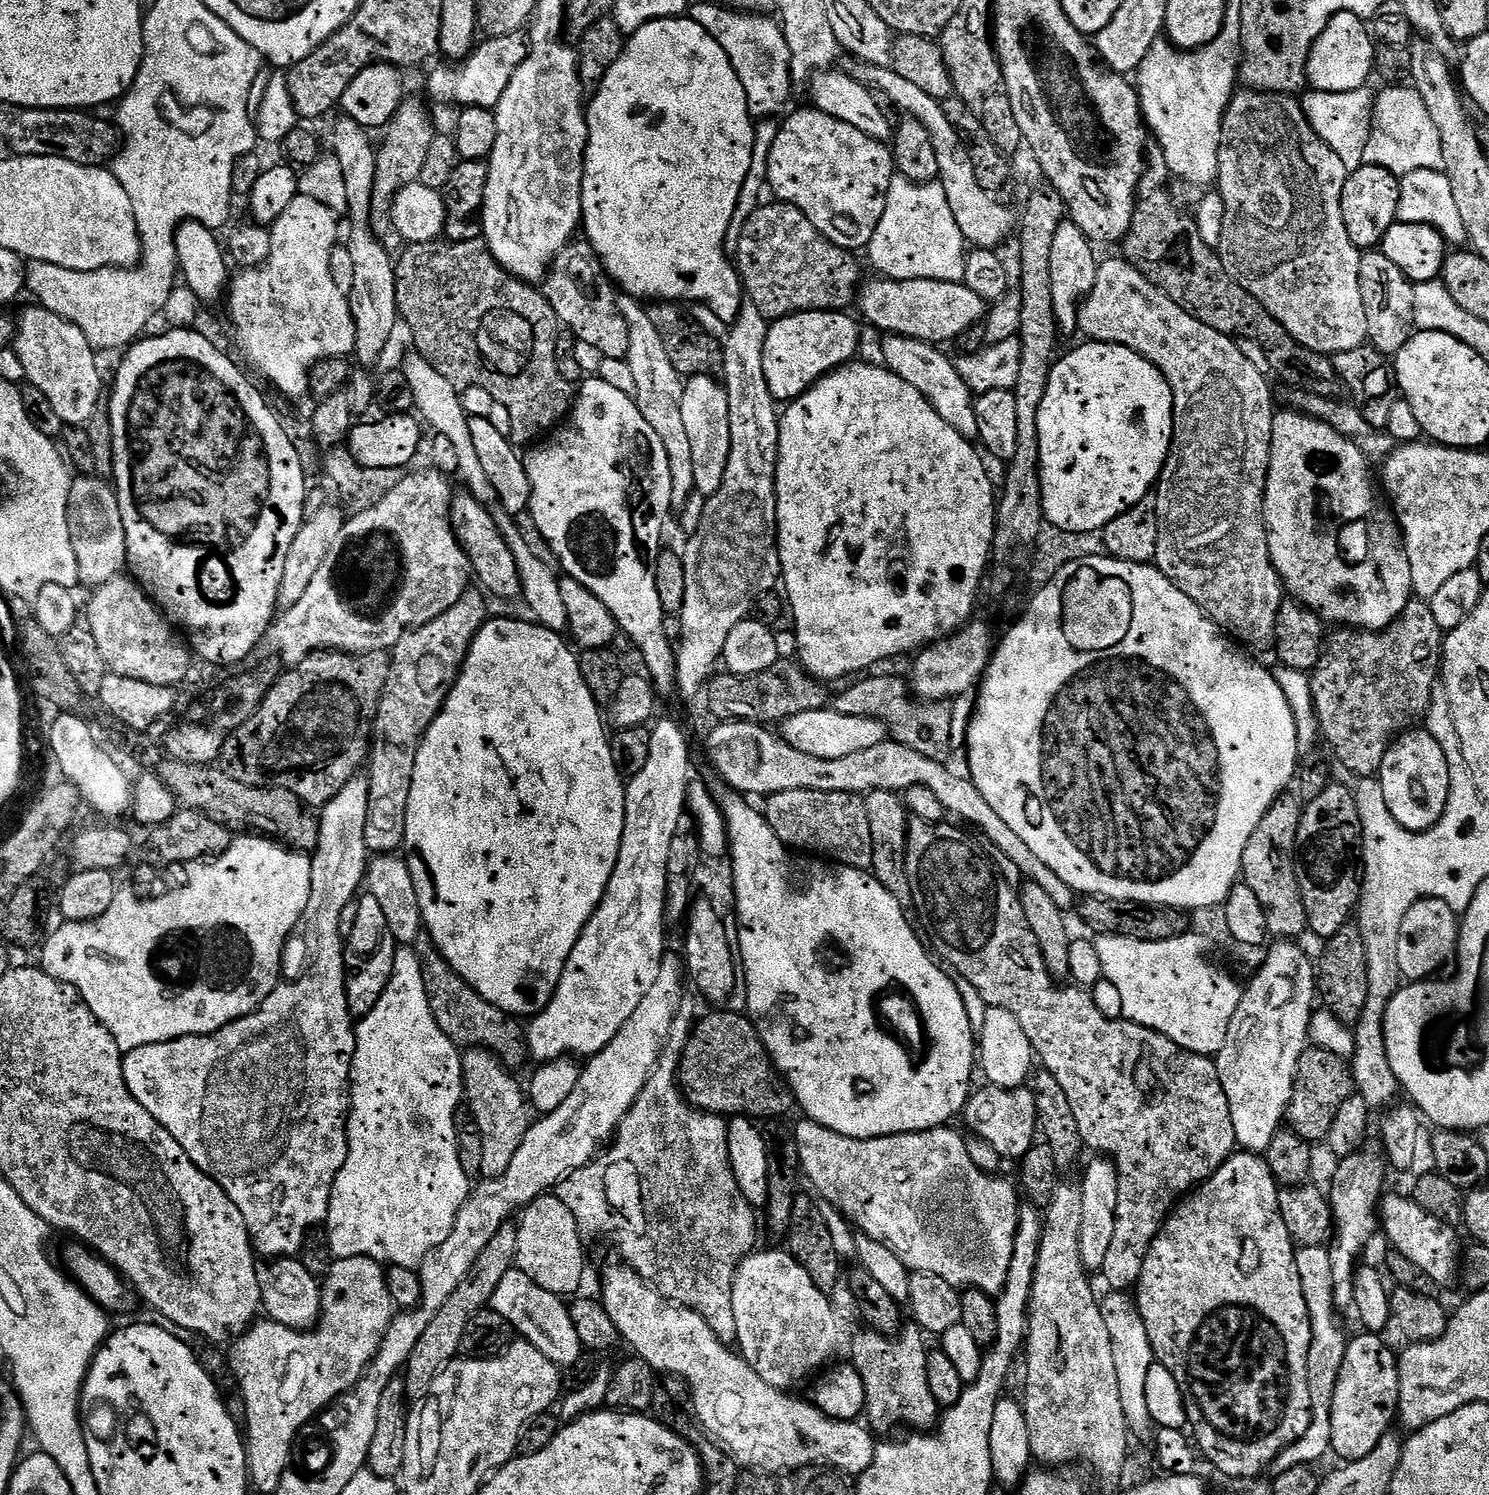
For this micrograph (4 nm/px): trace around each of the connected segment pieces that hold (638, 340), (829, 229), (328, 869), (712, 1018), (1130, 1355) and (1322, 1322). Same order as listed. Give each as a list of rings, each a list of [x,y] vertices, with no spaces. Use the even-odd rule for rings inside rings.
[[[621,293],[617,297],[619,312],[626,320],[630,330],[630,346],[626,357],[630,370],[633,371],[636,388],[635,401],[642,418],[653,427],[654,432],[662,439],[670,463],[671,506],[673,511],[684,510],[687,501],[695,495],[694,458],[691,457],[690,438],[687,437],[686,425],[682,417],[682,394],[685,381],[674,368],[666,353],[666,346],[659,337],[658,330],[651,321],[647,307],[636,297]]]
[[[815,106],[807,107],[783,117],[778,138],[770,146],[768,188],[777,201],[802,210],[830,242],[849,250],[867,249],[878,222],[882,222],[886,194],[892,185],[891,147],[838,122],[838,118],[830,118]]]
[[[358,774],[350,782],[346,782],[346,786],[342,786],[342,790],[338,790],[338,794],[334,794],[334,798],[330,798],[328,804],[319,809],[318,846],[310,856],[312,862],[310,902],[308,909],[303,914],[306,924],[308,920],[308,928],[312,931],[312,940],[316,943],[316,949],[312,952],[312,965],[305,970],[304,976],[298,977],[293,984],[277,983],[275,990],[249,1016],[230,1022],[224,1028],[219,1028],[218,1031],[212,1032],[208,1036],[183,1036],[170,1042],[138,1046],[138,1050],[123,1053],[124,1081],[132,1097],[176,1139],[178,1146],[182,1146],[182,1150],[186,1150],[186,1154],[192,1159],[194,1166],[198,1166],[204,1173],[211,1176],[214,1182],[218,1182],[218,1186],[222,1186],[222,1190],[228,1195],[230,1202],[234,1202],[234,1206],[238,1206],[238,1210],[242,1210],[242,1218],[246,1222],[246,1230],[252,1239],[253,1249],[261,1257],[295,1257],[299,1253],[308,1232],[327,1221],[332,1187],[348,1157],[348,1114],[350,1111],[352,1059],[356,1049],[356,1024],[346,1002],[346,974],[344,973],[346,936],[340,930],[340,923],[342,922],[342,910],[346,910],[346,906],[350,906],[357,899],[368,874],[370,853],[366,846],[366,826],[368,825],[369,802],[370,790],[368,789],[367,775]]]
[[[712,1010],[709,1016],[701,1020],[699,1017],[695,1021],[688,1041],[684,1043],[684,1051],[680,1053],[678,1083],[685,1100],[693,1108],[701,1108],[703,1112],[712,1112],[715,1116],[725,1118],[746,1116],[757,1122],[768,1122],[773,1118],[784,1118],[796,1104],[796,1095],[776,1071],[776,1065],[772,1063],[758,1030],[747,1015],[739,1012]]]
[[[1112,1290],[1108,1297],[1100,1300],[1102,1322],[1106,1322],[1106,1331],[1110,1333],[1110,1342],[1114,1346],[1114,1366],[1118,1370],[1118,1394],[1122,1394],[1122,1410],[1126,1414],[1128,1431],[1133,1437],[1151,1441],[1154,1425],[1150,1416],[1150,1406],[1146,1404],[1146,1374],[1154,1362],[1150,1334],[1146,1334],[1146,1322],[1136,1308],[1135,1299],[1127,1291]]]
[[[1322,1244],[1305,1248],[1297,1247],[1296,1265],[1298,1278],[1302,1278],[1302,1298],[1306,1298],[1306,1310],[1310,1314],[1310,1354],[1306,1358],[1306,1378],[1310,1382],[1312,1421],[1306,1434],[1302,1434],[1302,1438],[1286,1445],[1272,1459],[1270,1465],[1272,1476],[1282,1474],[1282,1470],[1290,1470],[1293,1466],[1319,1465],[1319,1460],[1332,1452],[1330,1418],[1334,1402],[1334,1386],[1338,1386],[1338,1374],[1342,1370],[1342,1358],[1346,1358],[1349,1342],[1349,1337],[1344,1336],[1344,1328],[1340,1325],[1341,1313],[1334,1302],[1334,1273],[1330,1267],[1328,1248]]]

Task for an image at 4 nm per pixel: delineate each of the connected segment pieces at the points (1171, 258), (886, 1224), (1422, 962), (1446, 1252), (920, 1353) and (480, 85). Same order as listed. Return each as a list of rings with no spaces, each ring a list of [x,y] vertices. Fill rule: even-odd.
[[[1158,146],[1149,147],[1146,153],[1146,167],[1140,178],[1140,187],[1136,193],[1136,209],[1130,222],[1130,230],[1122,241],[1123,259],[1140,271],[1158,290],[1162,290],[1182,310],[1186,310],[1198,322],[1210,326],[1237,341],[1258,342],[1266,353],[1269,369],[1290,388],[1301,388],[1312,394],[1339,397],[1342,385],[1332,365],[1332,356],[1310,350],[1302,346],[1222,266],[1219,251],[1213,245],[1202,242],[1200,231],[1191,215],[1183,216],[1176,209],[1172,196],[1168,193],[1170,173],[1164,152]]]
[[[804,1118],[801,1121],[801,1124],[795,1125],[794,1128],[800,1155],[800,1167],[806,1180],[809,1180],[820,1191],[818,1194],[820,1200],[829,1200],[843,1214],[844,1219],[855,1225],[861,1233],[876,1239],[883,1246],[889,1247],[901,1259],[910,1273],[934,1274],[938,1278],[946,1278],[946,1282],[953,1284],[957,1290],[977,1288],[987,1292],[993,1298],[999,1296],[1001,1290],[1006,1286],[1010,1274],[1010,1258],[1014,1254],[1014,1238],[1020,1221],[1022,1200],[1018,1195],[1017,1185],[1013,1181],[1012,1185],[1010,1181],[1003,1180],[1003,1175],[983,1172],[978,1170],[978,1166],[974,1166],[970,1154],[966,1154],[966,1139],[963,1135],[959,1136],[952,1126],[941,1126],[925,1132],[907,1132],[897,1136],[879,1136],[873,1140],[855,1140],[846,1138],[813,1120]]]
[[[1438,898],[1419,900],[1406,910],[1396,939],[1396,971],[1405,981],[1415,982],[1435,977],[1444,963],[1451,961],[1460,936],[1458,914]]]
[[[1385,1195],[1378,1209],[1378,1220],[1382,1225],[1382,1232],[1388,1235],[1393,1249],[1410,1258],[1418,1270],[1426,1273],[1437,1286],[1444,1286],[1458,1276],[1458,1261],[1462,1256],[1462,1245],[1456,1237],[1457,1229],[1446,1222],[1438,1222],[1434,1214],[1426,1214],[1422,1206],[1418,1206],[1407,1195]]]
[[[901,1327],[892,1336],[863,1330],[852,1340],[850,1363],[858,1370],[862,1386],[866,1386],[864,1416],[873,1433],[892,1434],[895,1428],[908,1428],[904,1430],[924,1434],[937,1427],[942,1415],[942,1409],[934,1402],[934,1394],[930,1394],[926,1379],[930,1348],[924,1345],[925,1333],[919,1327],[911,1327]]]
[[[523,31],[485,39],[459,62],[449,63],[449,68],[438,69],[428,80],[428,92],[440,104],[495,110],[502,94],[506,94],[506,86],[510,86],[510,78],[514,78],[514,74],[518,74],[518,66],[526,62],[529,47],[529,37]]]

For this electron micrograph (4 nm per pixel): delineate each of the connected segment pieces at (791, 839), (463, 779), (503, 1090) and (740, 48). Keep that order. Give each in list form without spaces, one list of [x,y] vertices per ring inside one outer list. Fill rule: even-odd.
[[[808,789],[784,790],[768,796],[763,801],[762,811],[770,822],[770,830],[774,830],[780,841],[797,853],[815,854],[850,868],[871,869],[873,843],[861,795]]]
[[[489,618],[478,630],[455,684],[444,696],[444,709],[434,718],[418,746],[402,845],[408,869],[414,878],[414,890],[418,890],[423,927],[436,944],[440,957],[471,988],[482,994],[486,1002],[517,1018],[536,1016],[550,1002],[550,998],[554,998],[562,970],[586,922],[590,922],[606,894],[606,886],[618,862],[618,850],[622,846],[622,830],[626,822],[626,780],[614,762],[610,732],[605,717],[604,720],[600,717],[601,705],[597,704],[594,694],[590,694],[590,686],[586,686],[582,678],[577,653],[568,649],[569,641],[561,633],[551,632],[543,624],[528,620]]]
[[[469,1048],[463,1053],[464,1095],[466,1108],[482,1134],[482,1170],[480,1176],[493,1180],[506,1174],[506,1166],[518,1154],[522,1138],[526,1138],[530,1123],[530,1104],[525,1089],[513,1073],[486,1048]]]
[[[693,3],[690,16],[709,32],[722,50],[726,50],[726,58],[730,58],[730,66],[734,66],[742,90],[746,90],[746,102],[752,117],[757,121],[779,117],[789,107],[788,99],[794,87],[792,55],[786,46],[783,27],[775,19],[767,20],[767,15],[749,14],[728,6],[723,8],[720,4]]]

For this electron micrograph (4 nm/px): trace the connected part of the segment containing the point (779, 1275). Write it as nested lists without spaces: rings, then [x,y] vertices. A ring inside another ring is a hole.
[[[784,1250],[760,1251],[745,1256],[736,1268],[732,1287],[734,1326],[738,1326],[736,1344],[762,1382],[792,1390],[799,1380],[811,1377],[829,1363],[827,1360],[840,1340],[840,1324],[828,1301],[829,1293],[814,1286],[810,1274],[802,1270],[792,1255]]]

